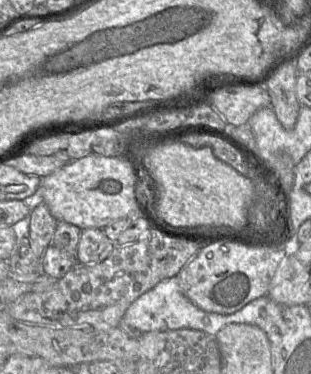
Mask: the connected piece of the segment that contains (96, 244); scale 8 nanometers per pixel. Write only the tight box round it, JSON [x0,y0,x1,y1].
[76,228,115,265]

